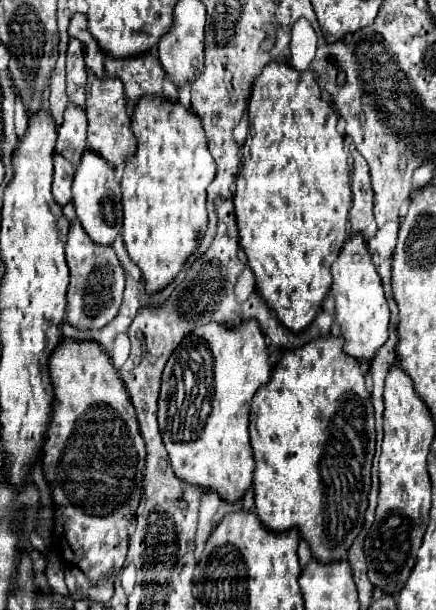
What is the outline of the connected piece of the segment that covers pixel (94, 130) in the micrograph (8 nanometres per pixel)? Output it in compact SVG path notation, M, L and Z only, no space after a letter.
M88 71L86 115L88 115L88 147L100 153L114 167L120 167L124 163L124 157L134 153L136 137L130 129L130 115L126 109L124 87L118 77L108 77L108 75L96 77L92 71Z

